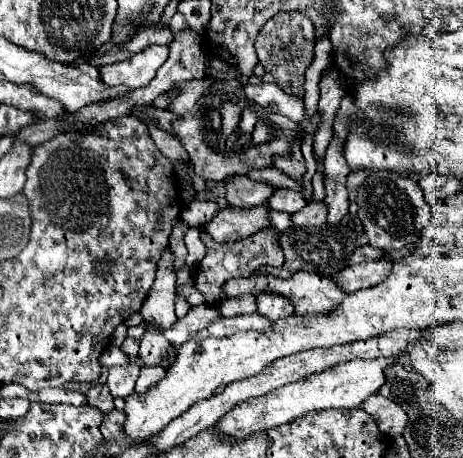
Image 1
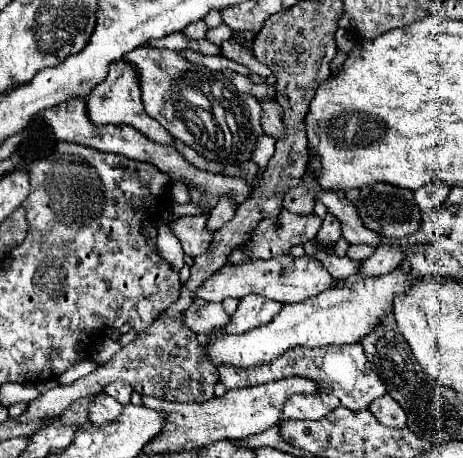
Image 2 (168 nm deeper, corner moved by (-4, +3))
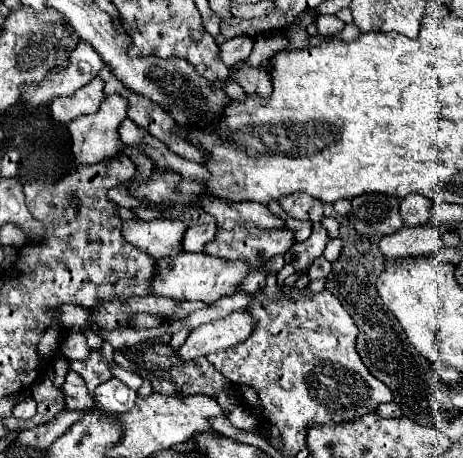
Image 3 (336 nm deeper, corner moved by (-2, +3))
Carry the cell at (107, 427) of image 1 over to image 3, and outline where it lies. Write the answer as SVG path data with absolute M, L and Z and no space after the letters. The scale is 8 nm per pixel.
M74 370L68 372L66 382L62 384L62 392L66 398L66 408L74 410L74 412L90 412L96 410L96 402L90 396L84 380L80 374L76 374Z

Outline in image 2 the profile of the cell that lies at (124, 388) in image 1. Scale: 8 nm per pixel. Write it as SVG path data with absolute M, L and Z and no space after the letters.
M116 382L116 384L108 384L108 388L104 388L104 392L108 396L116 398L122 406L126 406L126 404L130 404L130 396L132 396L134 390L128 384L124 384L124 382Z

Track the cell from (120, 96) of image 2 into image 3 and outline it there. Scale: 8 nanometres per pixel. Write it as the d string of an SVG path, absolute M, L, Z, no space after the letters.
M116 92L106 94L98 112L80 116L68 124L68 130L72 136L72 152L74 152L76 162L94 164L94 162L102 162L106 158L112 158L112 156L116 156L116 152L120 152L120 140L118 140L116 128L124 118L128 118L128 108L130 108L130 102L124 96L120 96Z

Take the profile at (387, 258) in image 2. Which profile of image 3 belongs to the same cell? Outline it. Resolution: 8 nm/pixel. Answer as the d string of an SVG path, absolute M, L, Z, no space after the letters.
M404 226L400 232L384 236L378 248L384 258L404 258L404 256L422 256L436 252L444 248L444 242L434 228Z

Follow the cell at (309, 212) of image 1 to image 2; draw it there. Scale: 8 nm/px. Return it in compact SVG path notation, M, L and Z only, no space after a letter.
M282 210L280 216L262 220L248 236L244 254L248 258L272 258L288 254L292 246L312 240L320 230L322 220L316 214L292 214Z

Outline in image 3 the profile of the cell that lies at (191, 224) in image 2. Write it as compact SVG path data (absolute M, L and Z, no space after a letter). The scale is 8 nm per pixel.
M130 220L122 226L122 236L138 250L160 260L166 256L182 254L182 238L186 232L182 220Z

